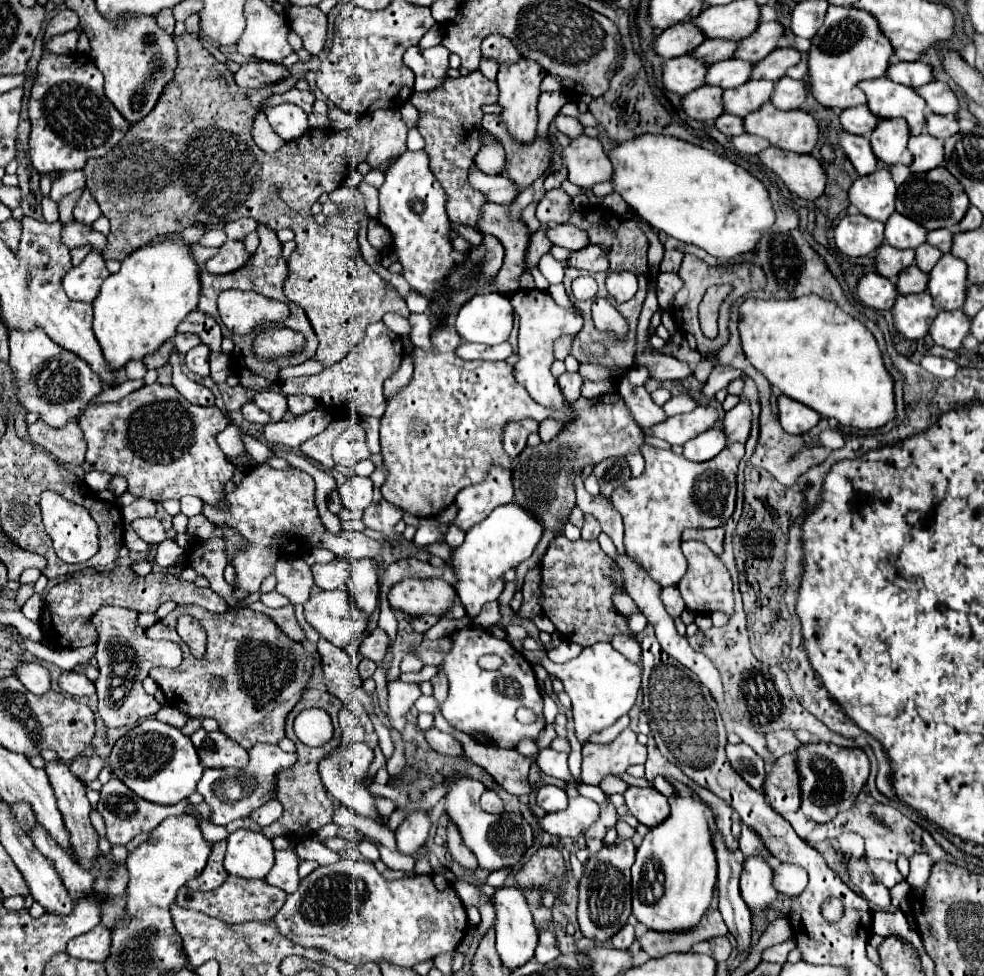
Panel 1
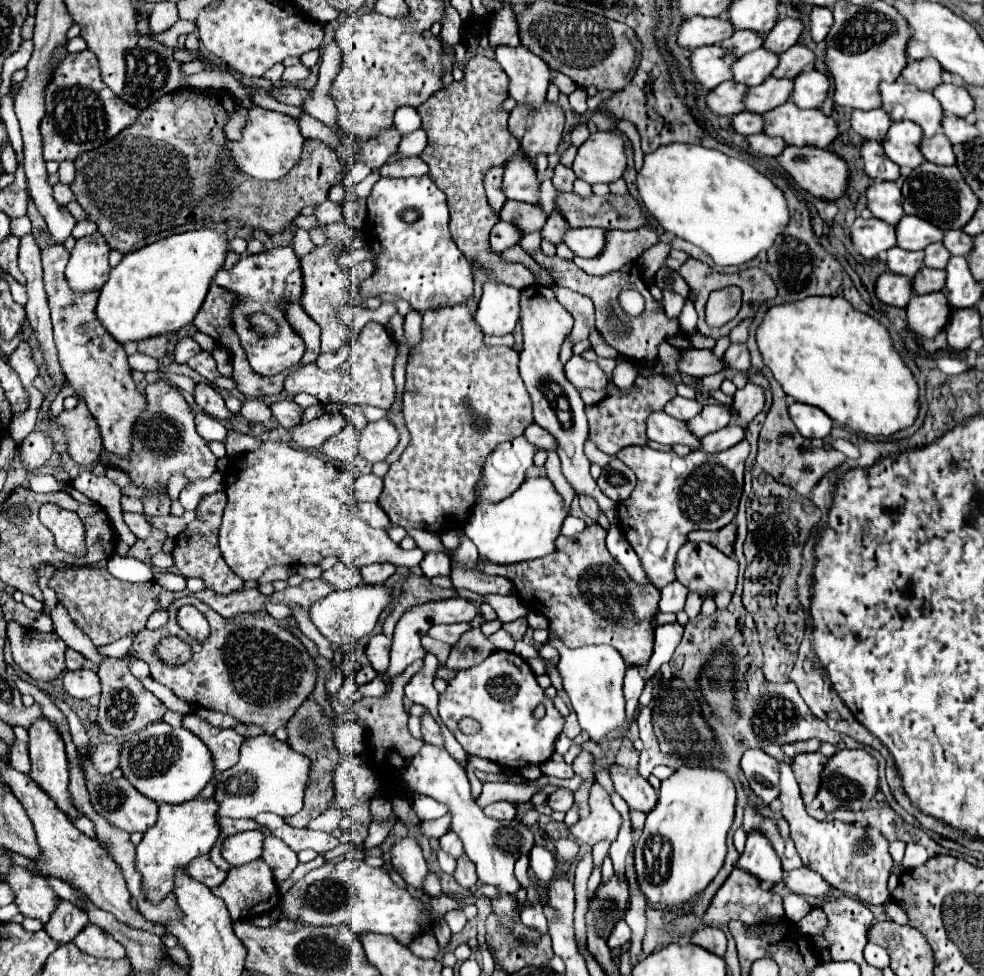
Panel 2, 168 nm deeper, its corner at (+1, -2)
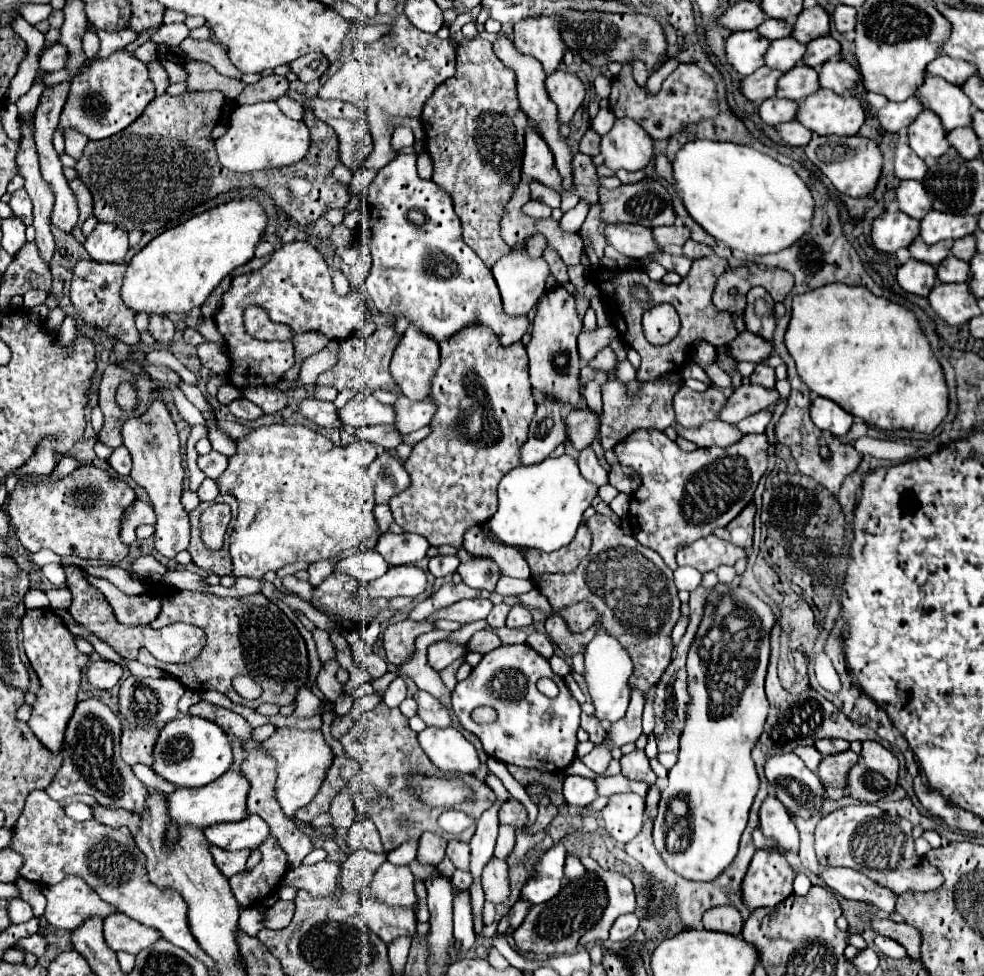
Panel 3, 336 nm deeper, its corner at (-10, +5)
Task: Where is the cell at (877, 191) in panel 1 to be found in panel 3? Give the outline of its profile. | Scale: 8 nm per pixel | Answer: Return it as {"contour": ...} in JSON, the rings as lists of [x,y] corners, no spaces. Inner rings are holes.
{"contour":[[[901,180],[895,188],[895,198],[899,210],[917,220],[921,220],[927,214],[927,210],[931,210],[931,200],[927,200],[927,192],[917,180]]]}

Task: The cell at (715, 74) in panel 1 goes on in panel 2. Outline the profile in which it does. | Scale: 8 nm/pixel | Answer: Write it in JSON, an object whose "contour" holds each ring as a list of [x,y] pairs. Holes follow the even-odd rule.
{"contour":[[[760,47],[756,51],[750,51],[748,55],[740,57],[734,65],[732,65],[732,71],[734,71],[734,81],[738,83],[744,83],[748,87],[754,87],[754,85],[760,85],[762,81],[766,81],[774,67],[778,67],[778,55]]]}

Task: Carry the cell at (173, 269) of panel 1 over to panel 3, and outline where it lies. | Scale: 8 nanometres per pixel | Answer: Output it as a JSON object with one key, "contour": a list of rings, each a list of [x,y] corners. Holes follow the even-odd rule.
{"contour":[[[243,198],[211,208],[171,230],[165,230],[127,264],[121,300],[135,314],[145,312],[149,316],[183,316],[201,308],[227,274],[253,258],[253,250],[259,244],[265,226],[267,216],[259,202]]]}

